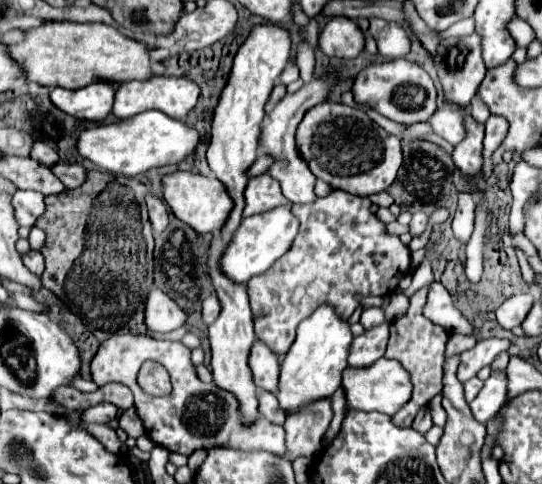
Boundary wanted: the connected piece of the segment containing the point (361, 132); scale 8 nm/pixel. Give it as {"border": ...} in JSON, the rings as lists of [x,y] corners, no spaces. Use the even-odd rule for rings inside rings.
{"border":[[[319,103],[309,109],[297,127],[297,147],[317,179],[351,195],[373,195],[385,191],[403,163],[401,139],[387,133],[371,117],[343,103]]]}

